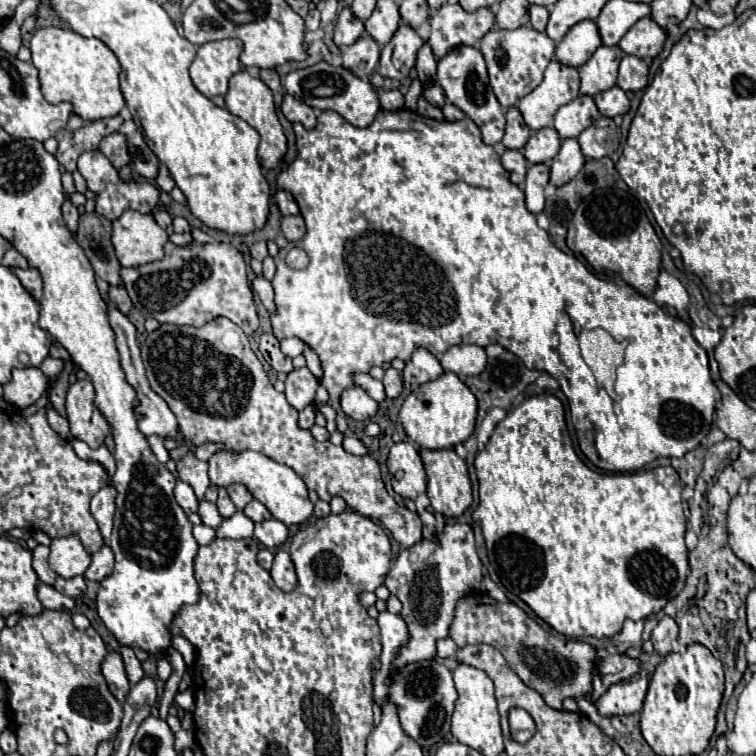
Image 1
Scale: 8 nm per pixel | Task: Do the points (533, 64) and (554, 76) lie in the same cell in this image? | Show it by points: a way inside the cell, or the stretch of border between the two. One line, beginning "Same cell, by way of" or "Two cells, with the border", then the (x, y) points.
Two cells, with the border (517, 106), (527, 94), (530, 94), (541, 84), (545, 70), (550, 64), (552, 57), (554, 57)

